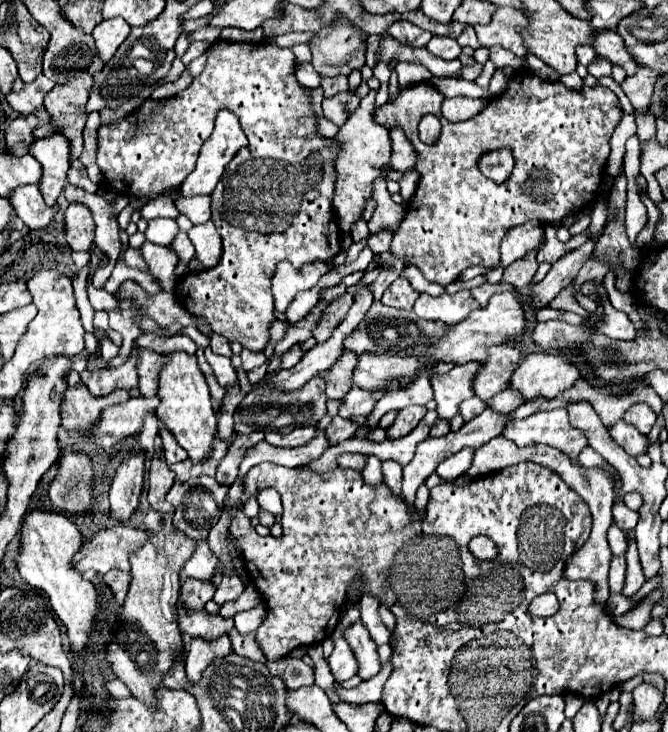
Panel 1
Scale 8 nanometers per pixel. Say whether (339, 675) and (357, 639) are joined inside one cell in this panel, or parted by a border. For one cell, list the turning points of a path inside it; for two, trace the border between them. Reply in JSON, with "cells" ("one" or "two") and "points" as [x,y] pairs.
{"cells":"two","points":[[343,632],[343,636],[352,648],[359,663],[357,676]]}

